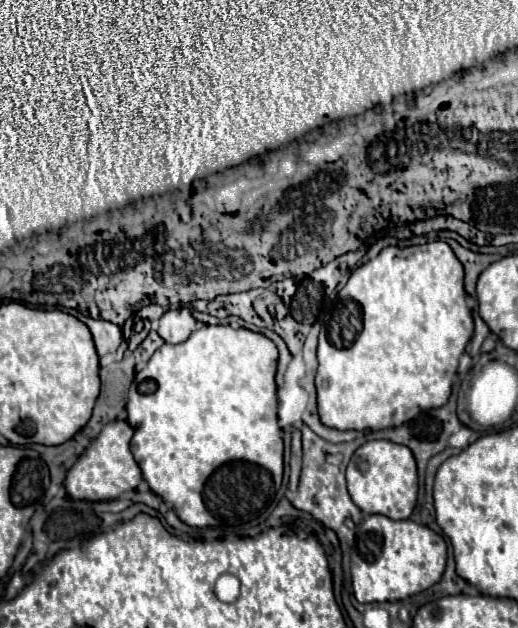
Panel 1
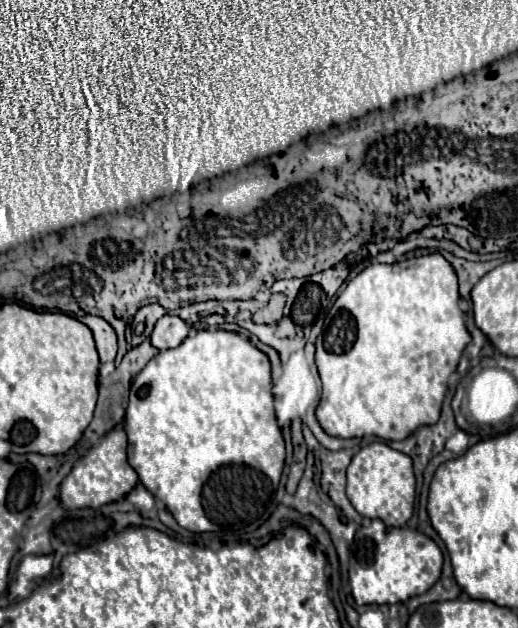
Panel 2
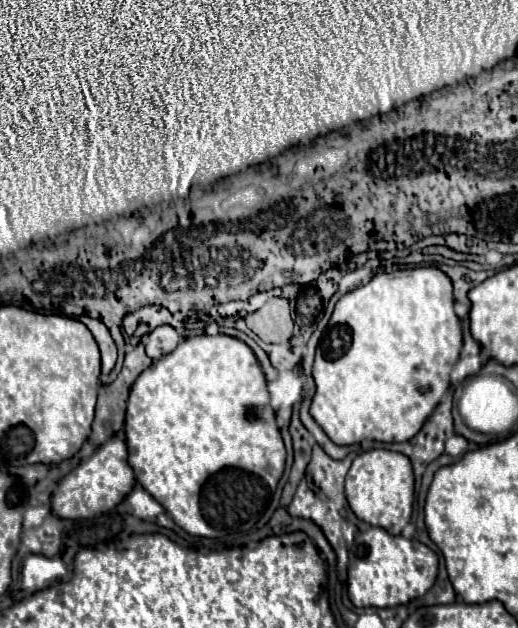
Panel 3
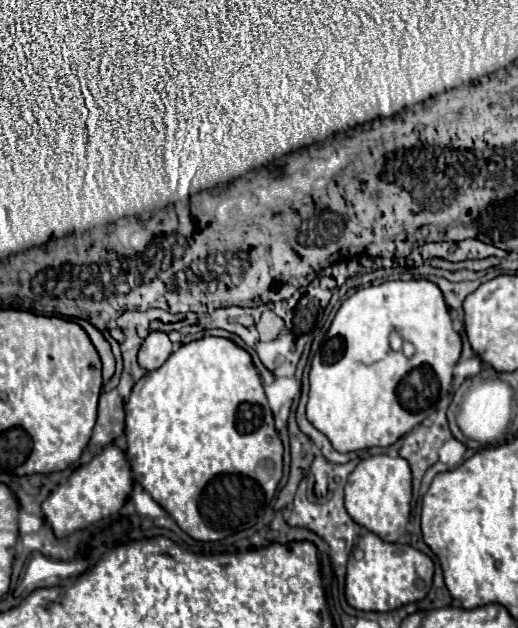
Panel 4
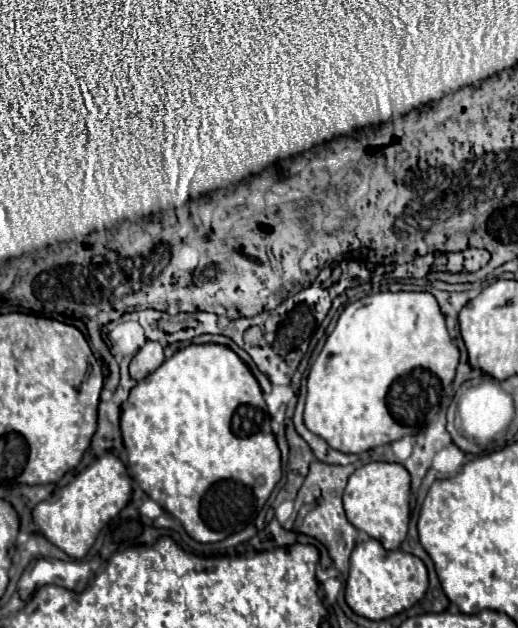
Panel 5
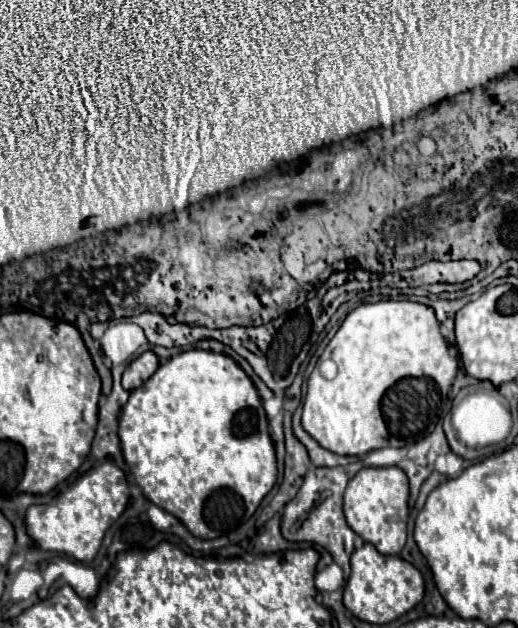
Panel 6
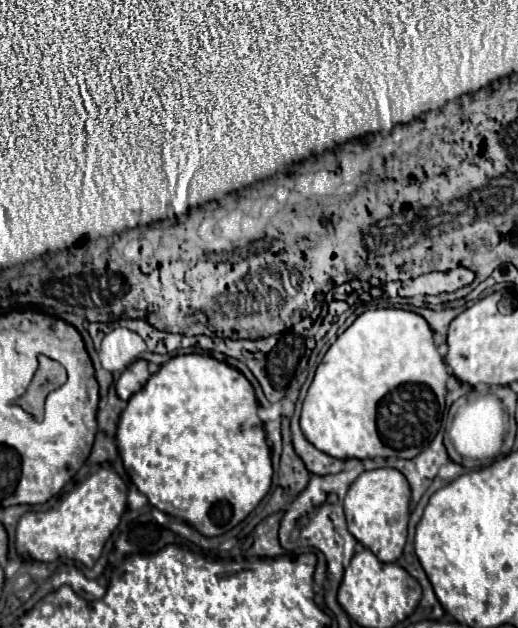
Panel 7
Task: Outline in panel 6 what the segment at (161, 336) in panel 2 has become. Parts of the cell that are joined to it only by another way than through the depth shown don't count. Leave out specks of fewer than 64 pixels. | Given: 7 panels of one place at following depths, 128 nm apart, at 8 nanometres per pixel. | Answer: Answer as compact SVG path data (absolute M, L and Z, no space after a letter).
M152 352L140 354L136 360L128 364L128 368L122 374L122 388L124 390L136 390L140 384L144 384L158 368L158 358Z

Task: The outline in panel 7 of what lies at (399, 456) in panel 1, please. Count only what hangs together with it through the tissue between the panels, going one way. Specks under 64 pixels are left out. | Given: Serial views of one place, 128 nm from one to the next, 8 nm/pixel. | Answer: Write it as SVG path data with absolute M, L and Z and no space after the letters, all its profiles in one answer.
M378 468L362 472L348 488L344 500L346 524L350 534L380 562L396 562L406 544L406 528L410 516L410 486L406 478L394 468Z

